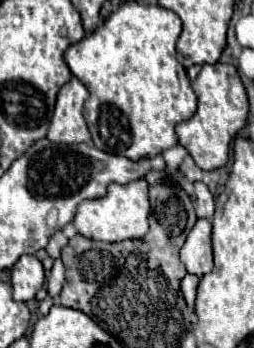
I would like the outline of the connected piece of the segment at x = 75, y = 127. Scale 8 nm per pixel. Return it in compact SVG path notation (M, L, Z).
M72 77L60 91L56 109L50 121L48 139L54 143L92 143L90 131L86 127L86 121L82 117L84 101L88 99L88 89Z

